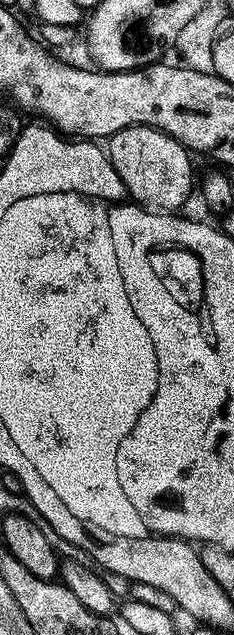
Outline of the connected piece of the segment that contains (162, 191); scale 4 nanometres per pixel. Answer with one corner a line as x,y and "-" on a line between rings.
130,127
126,131
118,131
110,138
106,145
106,152
112,160
114,171
123,181
129,196
143,208
149,208
153,212
181,212
181,209
190,199
194,187
192,175
193,154
174,138
164,134
162,130
154,130
150,127

